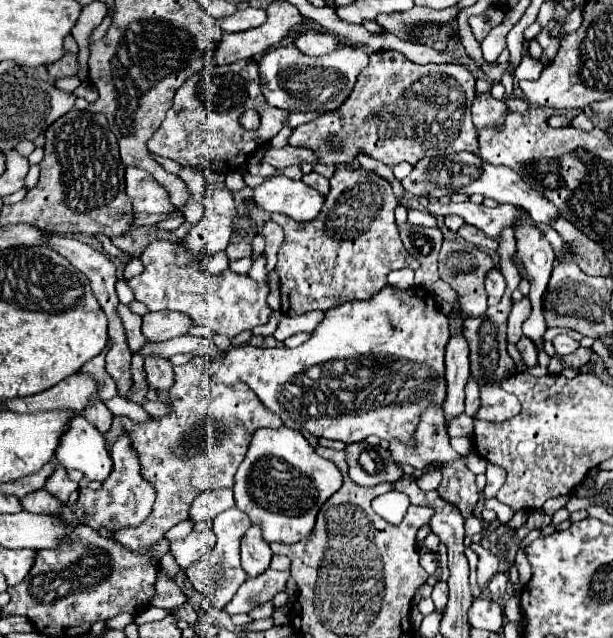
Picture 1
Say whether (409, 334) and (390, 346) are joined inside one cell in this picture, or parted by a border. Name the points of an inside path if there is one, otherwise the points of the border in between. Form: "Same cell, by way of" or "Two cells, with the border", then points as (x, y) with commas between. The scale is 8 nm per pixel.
Same cell, by way of (399, 339)

